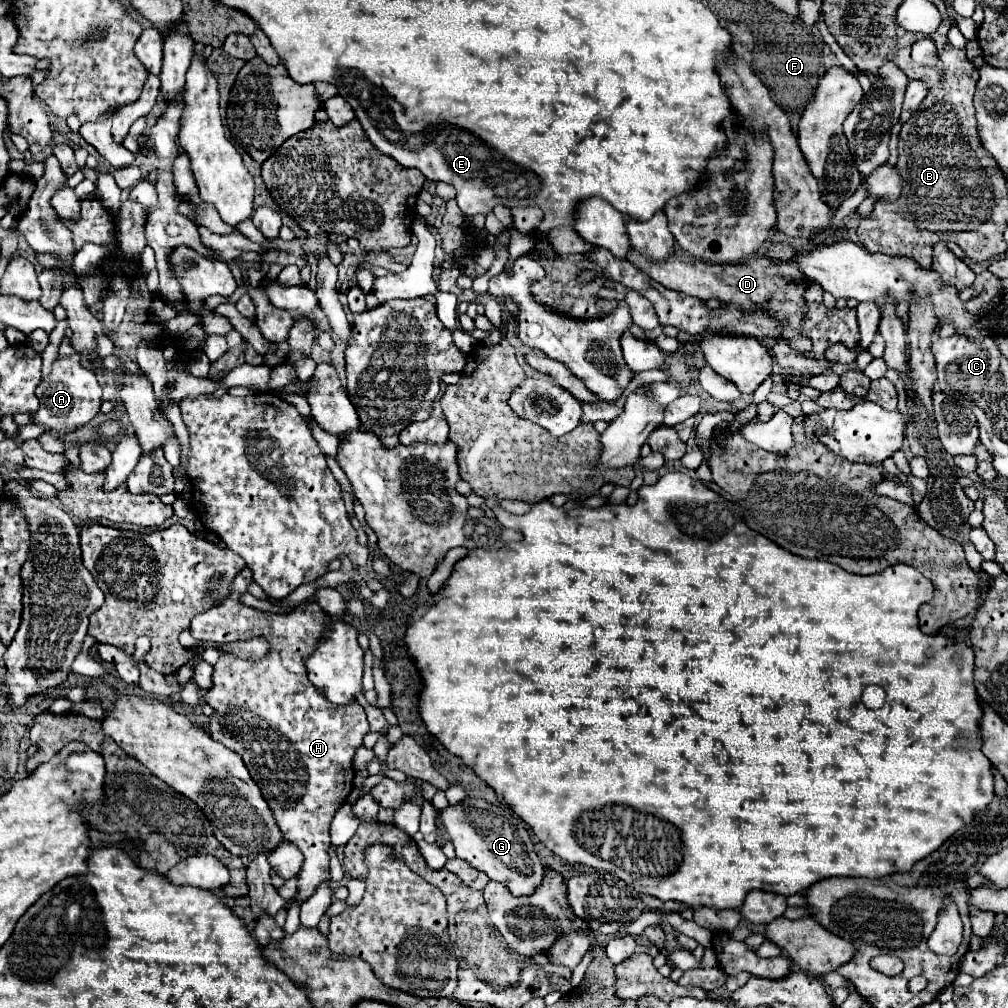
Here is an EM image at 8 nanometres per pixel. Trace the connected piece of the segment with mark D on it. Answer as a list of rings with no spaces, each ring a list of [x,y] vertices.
[[[631,248],[627,254],[627,260],[631,264],[637,264],[637,268],[641,268],[649,278],[663,284],[665,288],[683,292],[687,296],[695,296],[703,302],[711,298],[719,298],[723,304],[735,304],[747,312],[755,312],[755,308],[769,298],[767,306],[771,308],[771,316],[777,318],[779,326],[783,328],[785,340],[799,352],[811,350],[811,342],[797,334],[805,320],[803,294],[805,294],[805,282],[807,282],[805,276],[799,272],[797,264],[773,264],[765,256],[751,256],[737,264],[719,264],[719,262],[705,262],[689,254],[673,254],[669,256],[669,260],[663,260],[661,264],[649,264],[649,260],[641,256],[641,252],[633,252]]]

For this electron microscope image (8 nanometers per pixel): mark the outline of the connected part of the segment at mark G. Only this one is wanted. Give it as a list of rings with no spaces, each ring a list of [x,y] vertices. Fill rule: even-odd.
[[[465,798],[457,806],[439,812],[447,836],[455,846],[457,858],[469,862],[473,868],[485,872],[489,880],[505,884],[513,896],[531,896],[543,880],[543,864],[533,850],[531,834],[523,824],[499,820],[493,804],[481,798]]]

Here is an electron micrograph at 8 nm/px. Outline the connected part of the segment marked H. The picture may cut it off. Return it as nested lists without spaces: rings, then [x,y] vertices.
[[[243,568],[239,576],[233,580],[229,596],[221,600],[221,604],[193,618],[191,636],[217,642],[219,646],[225,646],[237,640],[257,638],[257,636],[263,636],[269,642],[269,652],[263,660],[241,660],[233,654],[223,652],[213,666],[213,686],[205,692],[203,702],[209,704],[215,712],[213,716],[209,716],[209,734],[217,742],[221,742],[225,748],[231,748],[243,758],[253,780],[261,788],[263,798],[269,802],[269,808],[273,810],[285,840],[293,842],[305,856],[303,870],[297,878],[297,896],[285,902],[285,910],[287,910],[289,904],[303,904],[309,896],[315,894],[315,890],[323,882],[331,882],[329,826],[337,808],[347,800],[349,792],[353,790],[353,778],[355,778],[353,756],[357,748],[363,744],[363,736],[369,732],[369,722],[367,722],[365,708],[361,708],[359,703],[352,703],[352,706],[331,704],[329,700],[323,698],[323,694],[313,684],[309,684],[305,656],[309,656],[309,652],[317,648],[321,630],[327,624],[325,622],[327,614],[319,608],[319,604],[307,602],[283,616],[261,612],[249,606],[243,606],[239,602],[239,596],[247,592],[251,582],[253,582],[253,576],[249,568]]]

